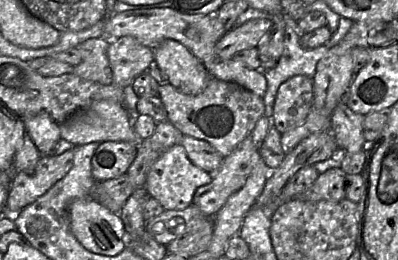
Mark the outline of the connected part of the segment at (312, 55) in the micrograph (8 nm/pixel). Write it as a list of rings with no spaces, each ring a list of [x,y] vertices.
[[[286,22],[285,30],[284,30],[284,41],[283,41],[282,54],[281,54],[277,64],[275,65],[275,67],[273,67],[269,70],[263,71],[263,74],[264,74],[264,76],[267,80],[267,90],[266,90],[265,95],[263,97],[264,105],[265,105],[264,115],[266,115],[266,116],[268,116],[268,118],[270,118],[271,125],[272,125],[272,120],[273,120],[273,106],[274,106],[274,103],[275,103],[275,98],[276,98],[276,94],[277,94],[279,86],[283,82],[287,81],[289,78],[291,78],[293,76],[296,76],[296,75],[303,75],[303,76],[308,76],[308,77],[312,78],[314,76],[315,72],[316,72],[318,61],[328,51],[328,46],[327,45],[322,45],[320,47],[312,48],[312,49],[304,48],[300,43],[300,38],[301,38],[301,34],[299,33],[299,31],[297,29],[297,24],[295,24],[294,22]]]

